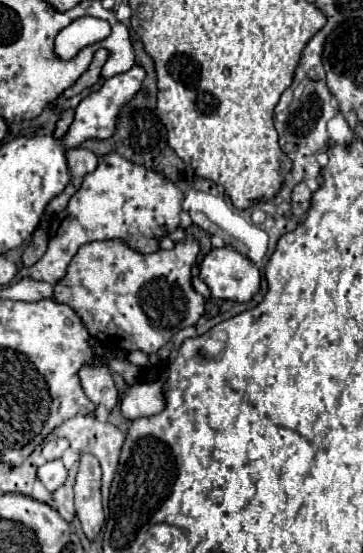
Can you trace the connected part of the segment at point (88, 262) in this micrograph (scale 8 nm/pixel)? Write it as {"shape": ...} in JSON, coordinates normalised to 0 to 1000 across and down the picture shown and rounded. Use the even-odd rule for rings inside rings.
{"shape":[[[515,430],[493,438],[477,452],[438,452],[421,459],[383,459],[344,445],[333,434],[251,438],[218,448],[207,467],[185,485],[185,499],[152,517],[152,542],[190,550],[234,582],[251,608],[262,608],[289,629],[317,629],[339,637],[388,633],[399,640],[427,640],[455,626],[493,597],[532,590],[565,561],[565,542],[526,517],[526,481],[548,459],[548,438]]]}

